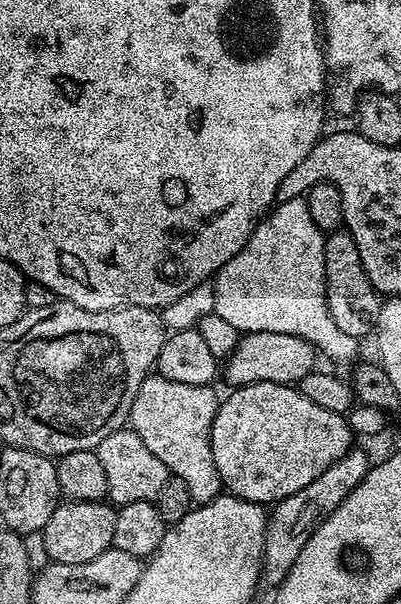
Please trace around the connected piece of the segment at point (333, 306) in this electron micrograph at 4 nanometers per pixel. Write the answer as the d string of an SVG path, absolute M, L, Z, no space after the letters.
M344 229L331 232L324 241L324 296L342 333L359 340L373 334L382 299L362 265L354 237Z

